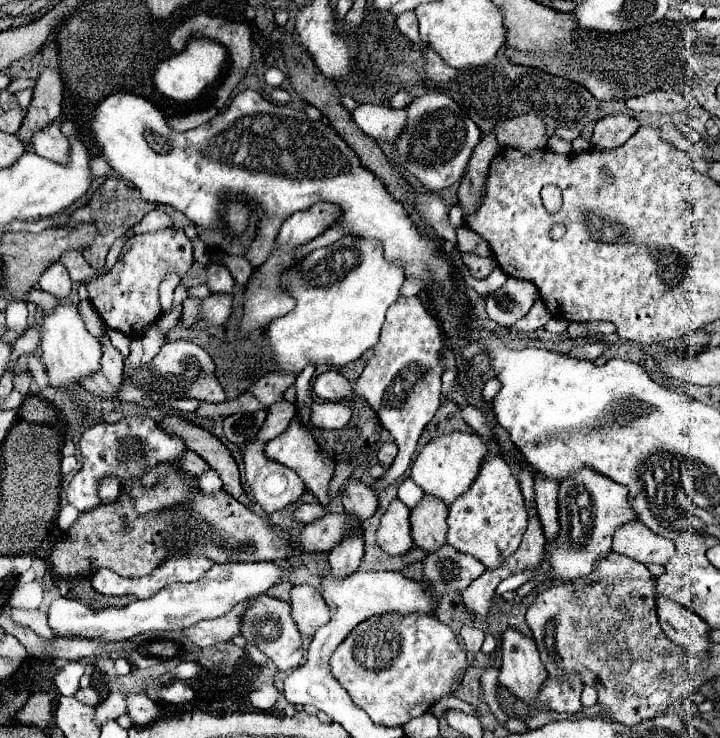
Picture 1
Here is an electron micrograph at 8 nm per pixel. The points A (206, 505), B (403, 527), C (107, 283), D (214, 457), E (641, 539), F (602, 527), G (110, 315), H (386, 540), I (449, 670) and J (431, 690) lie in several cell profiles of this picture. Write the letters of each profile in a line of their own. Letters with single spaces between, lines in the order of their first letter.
A
B H
C G
D
E
F
I J

